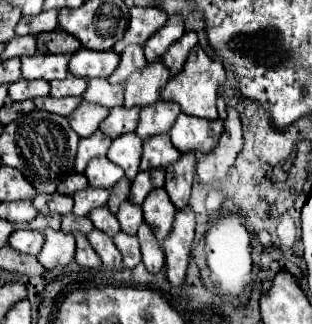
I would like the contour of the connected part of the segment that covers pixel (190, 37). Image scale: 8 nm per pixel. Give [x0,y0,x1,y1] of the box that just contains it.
[163,32,197,74]

